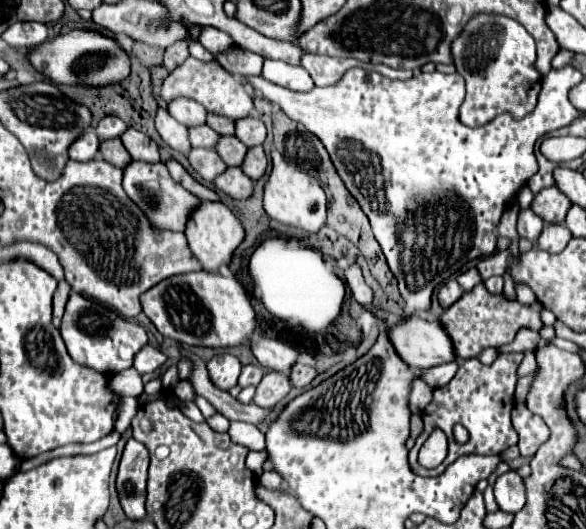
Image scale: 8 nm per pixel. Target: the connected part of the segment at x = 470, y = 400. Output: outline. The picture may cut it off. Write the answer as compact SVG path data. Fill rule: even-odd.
M523 353L499 355L493 361L493 365L489 365L489 367L481 365L481 361L477 361L477 359L461 361L457 375L445 387L437 387L433 391L433 401L423 411L425 427L415 441L415 447L409 451L409 465L411 465L413 473L423 475L423 477L427 477L427 475L435 477L435 475L441 475L447 469L447 465L451 465L461 455L499 455L501 451L505 451L507 447L517 443L517 433L511 425L509 413L513 409L511 403L513 403L513 393L515 393L515 385L517 385L515 371L517 371L521 361L523 361ZM455 423L461 423L471 435L465 445L457 445L453 441L451 429ZM433 429L441 429L447 435L449 453L439 467L427 471L425 467L421 467L417 463L417 451L423 445L423 441L431 435Z

